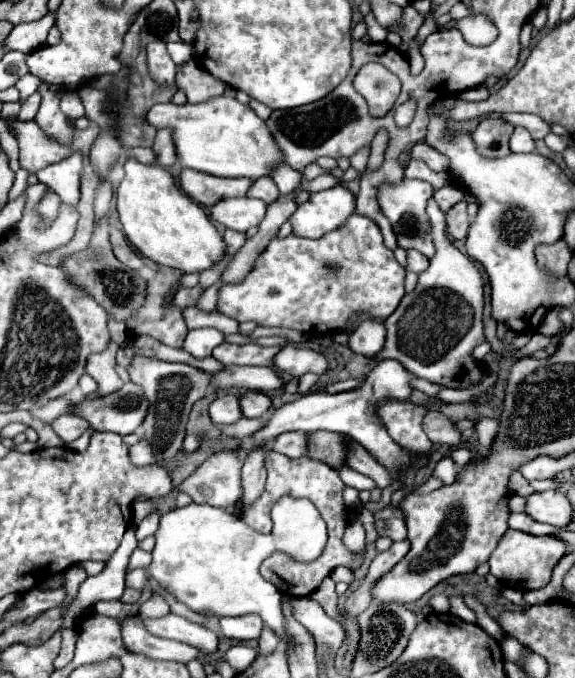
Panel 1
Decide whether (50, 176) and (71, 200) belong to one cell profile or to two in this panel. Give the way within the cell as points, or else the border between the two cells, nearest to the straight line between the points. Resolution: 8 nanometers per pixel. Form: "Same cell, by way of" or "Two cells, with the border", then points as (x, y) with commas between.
Same cell, by way of (64, 185)

